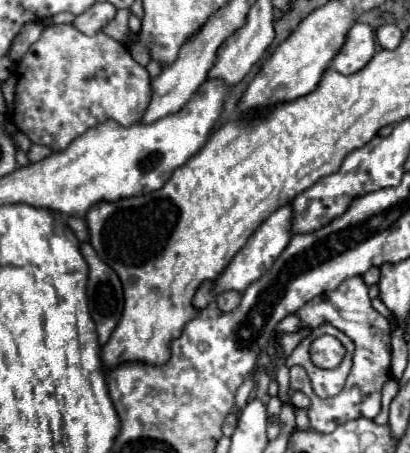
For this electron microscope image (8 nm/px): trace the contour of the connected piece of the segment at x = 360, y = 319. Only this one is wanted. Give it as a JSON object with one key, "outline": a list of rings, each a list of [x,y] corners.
{"outline":[[[363,276],[347,278],[343,284],[339,284],[337,290],[325,292],[323,296],[315,296],[315,300],[309,300],[303,308],[299,308],[295,316],[299,318],[299,330],[315,330],[319,328],[319,324],[331,324],[343,334],[347,334],[355,344],[351,374],[345,382],[345,388],[333,398],[319,398],[311,390],[307,372],[301,366],[291,366],[291,390],[301,390],[311,400],[311,428],[317,432],[333,432],[339,424],[351,418],[375,418],[381,412],[381,390],[385,382],[391,380],[391,328],[389,320],[371,306]]]}

